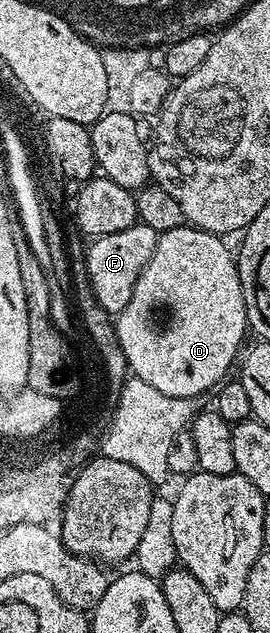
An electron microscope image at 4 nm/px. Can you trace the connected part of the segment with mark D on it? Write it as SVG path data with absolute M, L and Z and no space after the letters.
M182 226L160 233L157 238L157 245L155 246L155 254L151 254L151 262L147 262L143 274L139 274L139 282L135 282L135 294L131 294L131 302L127 302L127 306L122 312L116 313L117 337L123 346L123 354L125 355L125 363L128 371L136 379L155 386L155 390L163 390L163 394L197 398L200 392L207 391L209 387L212 389L226 375L224 372L232 364L234 367L235 361L238 359L239 351L237 352L237 343L240 342L241 335L247 332L245 299L243 298L243 285L237 273L237 261L234 253L232 251L228 252L225 249L224 242L221 240L224 239L221 239L212 232L204 232L203 229L192 226Z

